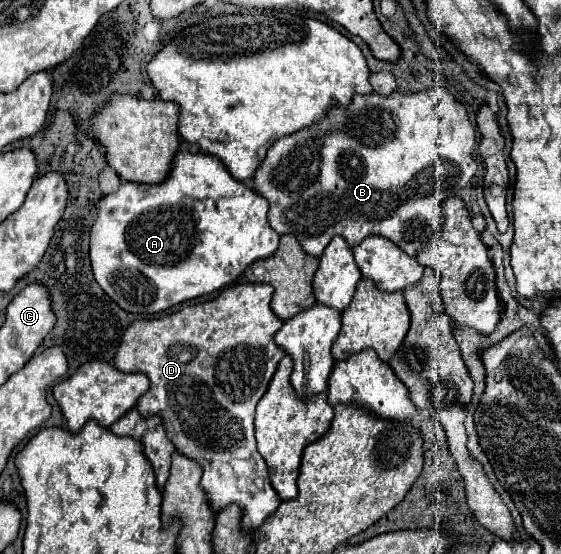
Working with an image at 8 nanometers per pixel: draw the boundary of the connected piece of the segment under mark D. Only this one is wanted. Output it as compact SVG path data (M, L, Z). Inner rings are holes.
M232 284L214 300L186 304L178 312L160 318L136 320L124 330L114 356L114 366L118 370L142 372L148 376L150 390L138 398L138 412L142 416L162 416L172 444L202 466L202 488L206 490L212 508L222 510L230 502L236 502L244 512L242 526L246 530L258 528L266 516L274 514L280 506L280 498L268 480L268 466L256 452L254 440L256 404L266 394L276 366L284 356L284 350L274 342L274 334L284 322L270 308L272 294L274 288L270 288L270 284Z

